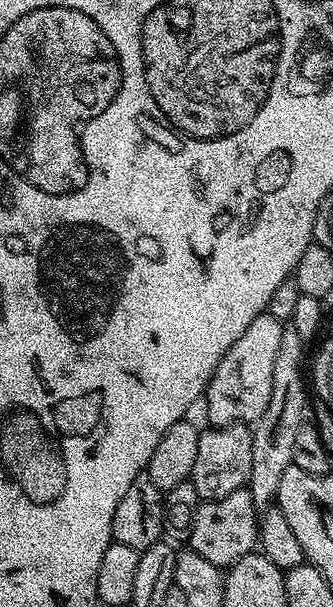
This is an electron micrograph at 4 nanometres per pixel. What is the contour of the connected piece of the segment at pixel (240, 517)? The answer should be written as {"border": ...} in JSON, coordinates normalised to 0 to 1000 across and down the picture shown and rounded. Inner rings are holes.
{"border":[[[745,801],[721,802],[706,812],[682,812],[682,819],[613,824],[592,834],[586,865],[574,865],[574,885],[562,890],[565,906],[598,911],[598,918],[634,924],[634,931],[685,937],[733,914],[763,913],[775,900],[775,863],[778,839],[766,825],[754,825]]]}

